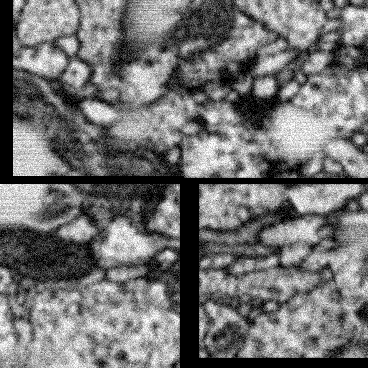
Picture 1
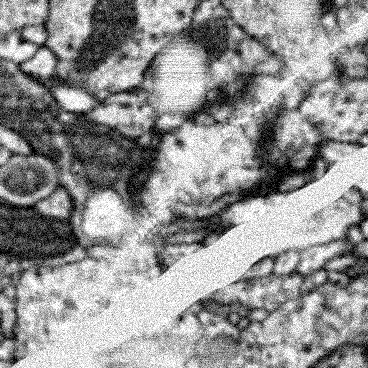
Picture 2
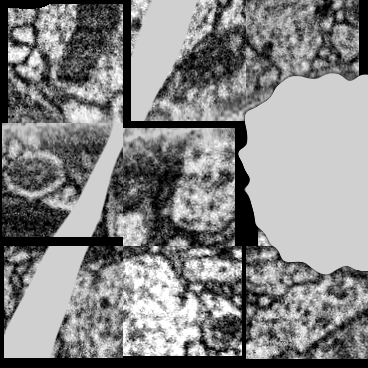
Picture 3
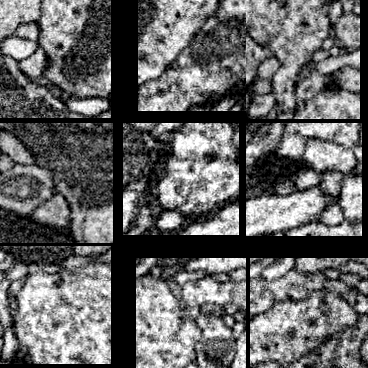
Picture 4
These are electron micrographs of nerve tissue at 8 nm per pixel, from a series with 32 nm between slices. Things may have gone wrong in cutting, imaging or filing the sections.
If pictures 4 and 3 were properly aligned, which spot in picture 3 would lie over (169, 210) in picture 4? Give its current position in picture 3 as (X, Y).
(181, 228)

